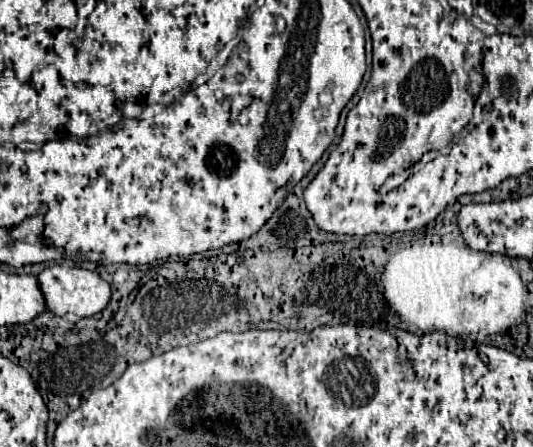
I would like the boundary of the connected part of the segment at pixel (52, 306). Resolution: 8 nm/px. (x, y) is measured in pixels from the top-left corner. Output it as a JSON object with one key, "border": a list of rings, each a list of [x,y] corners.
{"border":[[[53,265],[43,269],[37,275],[39,289],[45,299],[45,307],[63,317],[67,313],[73,313],[77,317],[91,317],[99,311],[103,311],[111,299],[111,287],[107,281],[99,277],[99,273],[89,271],[89,269],[79,269],[79,267],[69,267],[69,265]]]}

